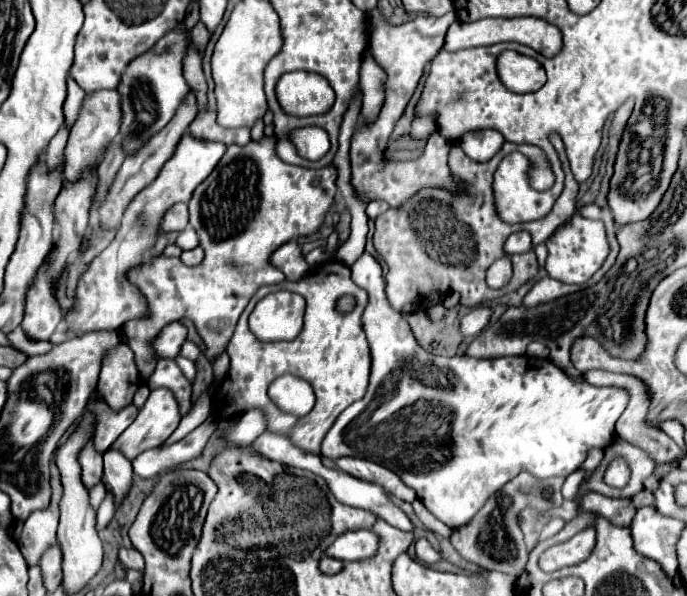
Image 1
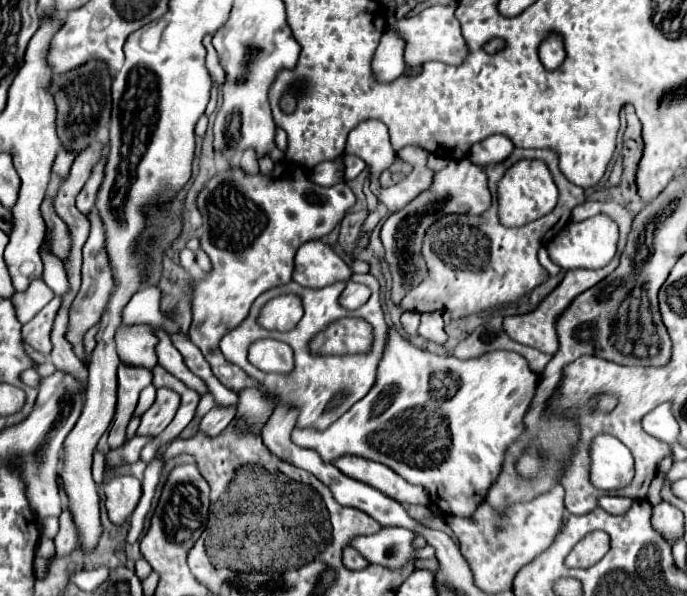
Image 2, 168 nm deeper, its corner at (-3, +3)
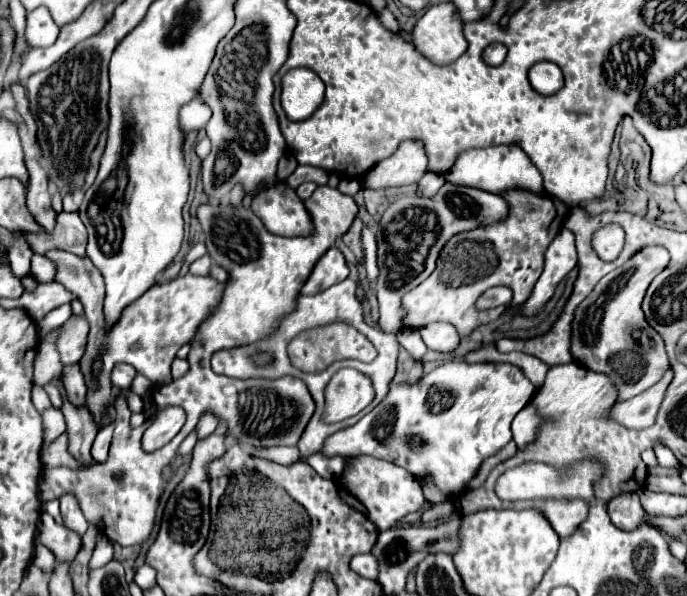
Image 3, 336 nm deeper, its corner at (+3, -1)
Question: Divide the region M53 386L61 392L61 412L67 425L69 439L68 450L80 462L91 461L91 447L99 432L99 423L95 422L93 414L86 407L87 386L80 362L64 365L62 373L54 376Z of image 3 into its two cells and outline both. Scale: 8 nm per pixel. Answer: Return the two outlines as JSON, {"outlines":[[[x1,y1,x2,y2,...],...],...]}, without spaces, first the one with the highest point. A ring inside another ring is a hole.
{"outlines":[[[81,363,64,365,60,375,63,377,64,387,71,402,75,405,83,405,86,402,87,386]],[[60,374,54,376,51,384,61,392,61,412,67,425,70,454,80,462,91,461,91,447,98,435,99,423,95,422,85,403,75,405,71,402]]]}

